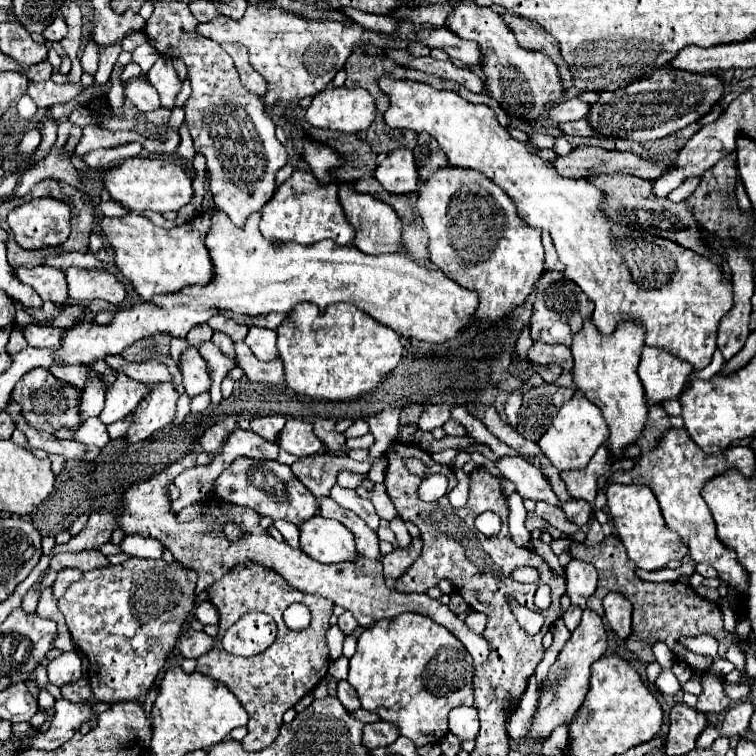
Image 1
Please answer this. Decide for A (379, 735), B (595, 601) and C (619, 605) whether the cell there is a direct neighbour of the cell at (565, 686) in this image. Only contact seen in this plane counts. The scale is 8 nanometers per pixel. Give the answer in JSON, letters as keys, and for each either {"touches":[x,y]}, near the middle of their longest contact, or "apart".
{"A":"apart","B":{"touches":[595,611]},"C":{"touches":[605,623]}}

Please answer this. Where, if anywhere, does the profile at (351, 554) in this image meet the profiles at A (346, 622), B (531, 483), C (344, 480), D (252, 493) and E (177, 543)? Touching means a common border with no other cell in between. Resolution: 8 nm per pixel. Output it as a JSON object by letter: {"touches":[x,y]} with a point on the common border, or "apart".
{"A":"apart","B":"apart","C":"apart","D":{"touches":[309,519]},"E":{"touches":[324,562]}}

